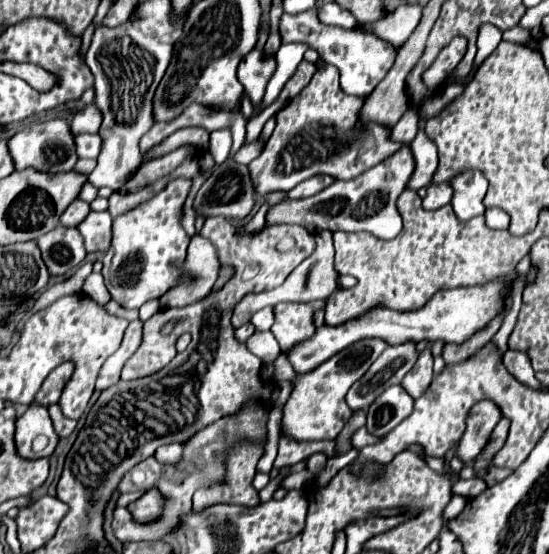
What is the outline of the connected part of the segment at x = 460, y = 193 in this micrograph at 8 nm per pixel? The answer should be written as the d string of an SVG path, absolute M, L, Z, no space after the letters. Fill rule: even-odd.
M469 171L451 179L453 187L453 209L459 221L469 221L485 213L483 197L487 191L487 179L479 171Z

